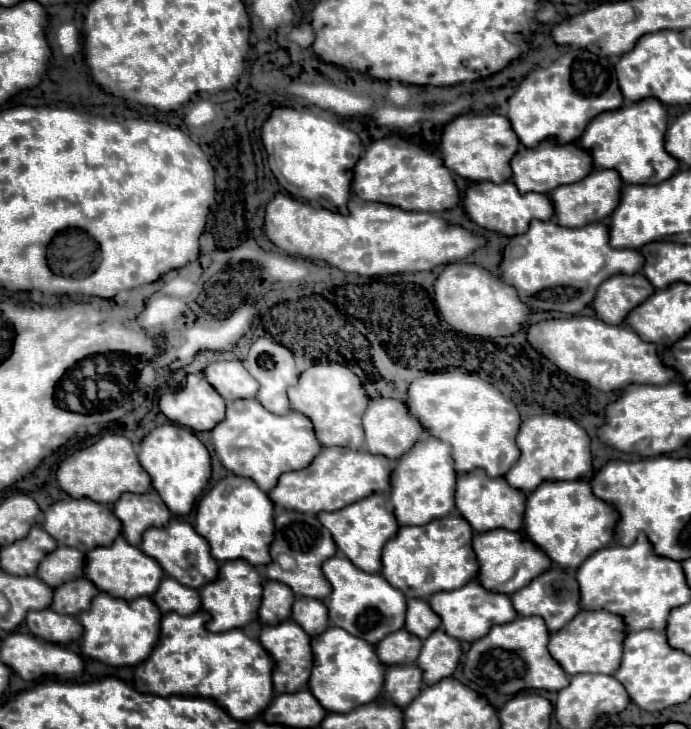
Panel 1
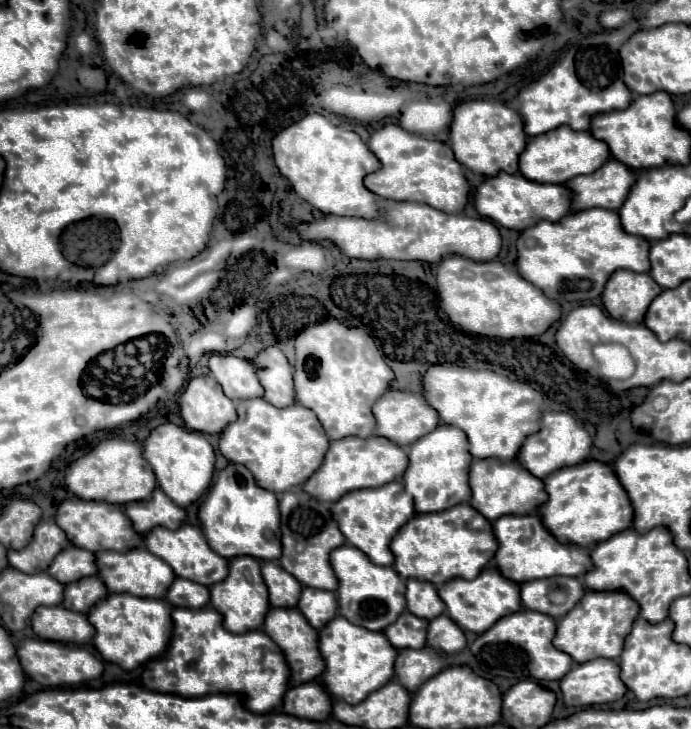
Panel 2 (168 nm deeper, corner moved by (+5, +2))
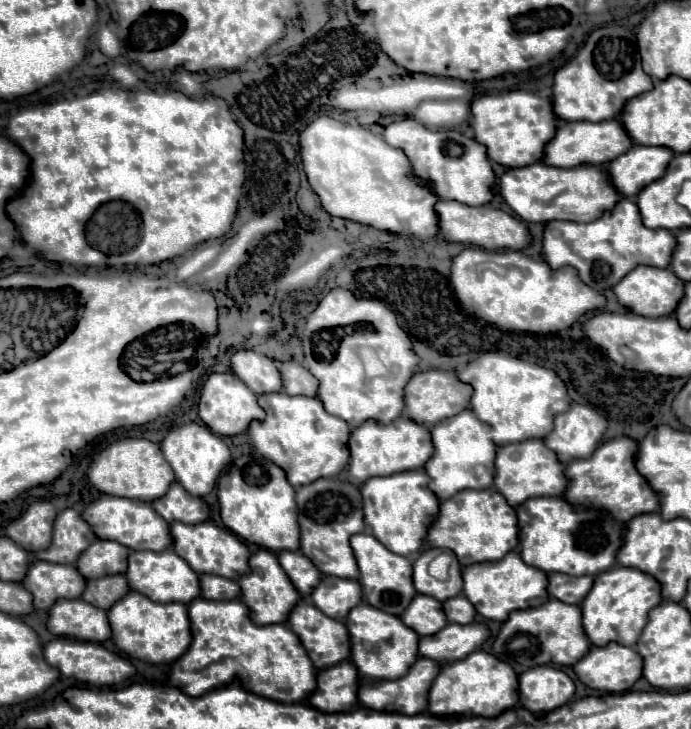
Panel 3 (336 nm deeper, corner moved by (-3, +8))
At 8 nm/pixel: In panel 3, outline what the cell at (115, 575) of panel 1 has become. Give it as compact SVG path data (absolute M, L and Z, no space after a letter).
M165 549L161 553L155 551L131 551L129 553L129 569L125 573L129 587L133 591L139 591L141 595L161 601L161 603L191 603L201 595L199 575L189 567L185 559L181 559L173 549Z

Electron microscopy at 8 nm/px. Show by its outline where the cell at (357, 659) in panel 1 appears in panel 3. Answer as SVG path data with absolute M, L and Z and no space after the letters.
M361 603L351 609L345 621L351 633L351 661L359 669L361 681L397 679L409 671L409 665L419 657L419 635L409 629L397 615L381 613L369 603Z

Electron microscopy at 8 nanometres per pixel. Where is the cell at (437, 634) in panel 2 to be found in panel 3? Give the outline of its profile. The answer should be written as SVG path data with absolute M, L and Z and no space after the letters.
M457 595L457 597L451 597L449 601L443 603L443 609L447 613L447 621L449 623L471 623L475 619L475 609L473 609L473 603L465 597L465 595Z

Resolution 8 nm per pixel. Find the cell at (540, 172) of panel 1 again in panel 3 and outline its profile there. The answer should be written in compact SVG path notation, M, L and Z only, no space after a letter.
M609 119L601 123L589 123L589 121L561 123L553 141L549 141L545 147L545 163L553 167L577 167L581 163L607 165L609 161L625 153L631 145L633 145L633 139L627 135L619 119Z

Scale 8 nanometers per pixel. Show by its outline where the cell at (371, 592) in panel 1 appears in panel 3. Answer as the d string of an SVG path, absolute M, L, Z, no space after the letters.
M357 533L357 535L353 535L351 537L351 547L355 551L357 565L359 565L359 571L361 571L359 583L363 587L363 599L369 605L373 605L373 607L377 607L377 609L381 609L385 613L401 615L407 609L407 605L411 603L411 599L415 597L415 593L417 593L413 589L413 579L411 579L413 567L409 563L409 559L389 551L371 533Z

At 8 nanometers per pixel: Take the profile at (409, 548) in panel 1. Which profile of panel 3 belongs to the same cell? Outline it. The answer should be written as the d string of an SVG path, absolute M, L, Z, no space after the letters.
M465 489L449 501L441 501L441 511L429 529L427 541L431 547L451 549L461 565L497 561L519 545L519 521L515 507L495 489Z

